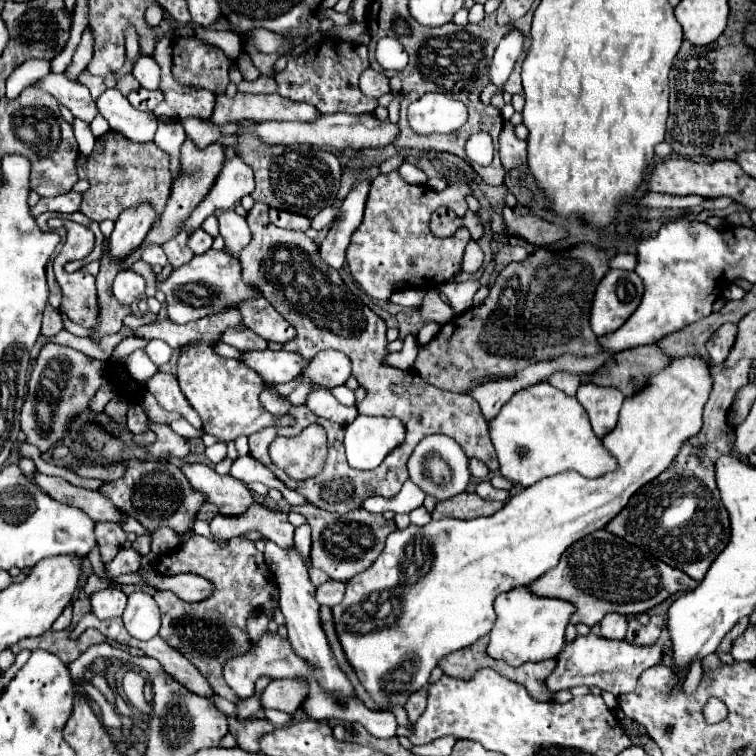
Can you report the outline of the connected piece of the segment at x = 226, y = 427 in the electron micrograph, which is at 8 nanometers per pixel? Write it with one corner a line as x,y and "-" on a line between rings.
196,344
180,354
178,382
188,404
200,414
204,430
218,436
220,442
236,440
238,436
250,436
256,430
272,424
272,414
260,404
258,396
266,388
264,380
238,360
222,358
212,352
210,346

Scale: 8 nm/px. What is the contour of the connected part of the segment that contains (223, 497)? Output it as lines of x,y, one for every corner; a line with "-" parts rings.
184,464
182,472
196,490
206,494
208,500
218,506
218,512
224,516
240,516
256,504
256,498
246,484
228,474
220,476
204,464

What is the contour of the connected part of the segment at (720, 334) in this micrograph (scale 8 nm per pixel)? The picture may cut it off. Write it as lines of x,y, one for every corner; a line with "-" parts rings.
724,324
724,326
720,326
720,330
716,330
716,334
712,334
706,348
708,348
708,354
714,364
722,364
728,358
728,352
734,346
736,334
738,334
736,324

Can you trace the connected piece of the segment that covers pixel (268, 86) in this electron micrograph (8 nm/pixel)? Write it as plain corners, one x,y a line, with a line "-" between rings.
260,76
258,80
254,82
240,82
238,84
238,90
244,90
244,92
252,92
252,94
258,94
258,92
276,92
276,84
274,84
274,78
270,76

